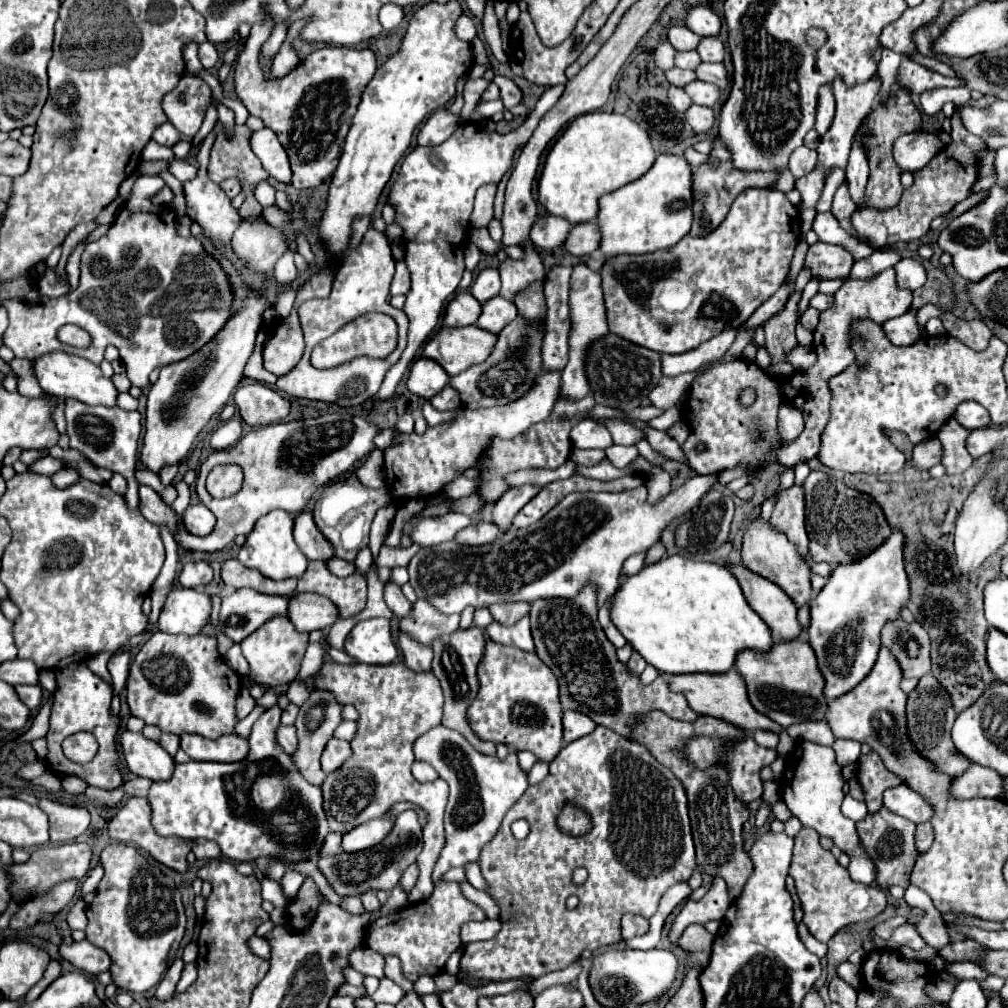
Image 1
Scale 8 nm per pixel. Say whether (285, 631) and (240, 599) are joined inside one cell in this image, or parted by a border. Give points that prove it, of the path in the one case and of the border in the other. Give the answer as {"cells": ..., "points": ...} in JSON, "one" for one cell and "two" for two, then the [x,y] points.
{"cells":"two","points":[[240,643],[273,618],[288,615]]}

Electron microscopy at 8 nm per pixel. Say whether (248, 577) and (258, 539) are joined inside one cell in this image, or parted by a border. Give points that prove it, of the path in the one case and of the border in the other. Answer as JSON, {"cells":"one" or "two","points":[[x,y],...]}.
{"cells":"two","points":[[234,555],[241,564],[259,570],[263,576],[271,580],[298,579]]}

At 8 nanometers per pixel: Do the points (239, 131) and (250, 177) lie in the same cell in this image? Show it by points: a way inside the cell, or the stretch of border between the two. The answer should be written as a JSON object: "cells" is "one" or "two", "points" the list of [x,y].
{"cells":"one","points":[[248,154]]}

